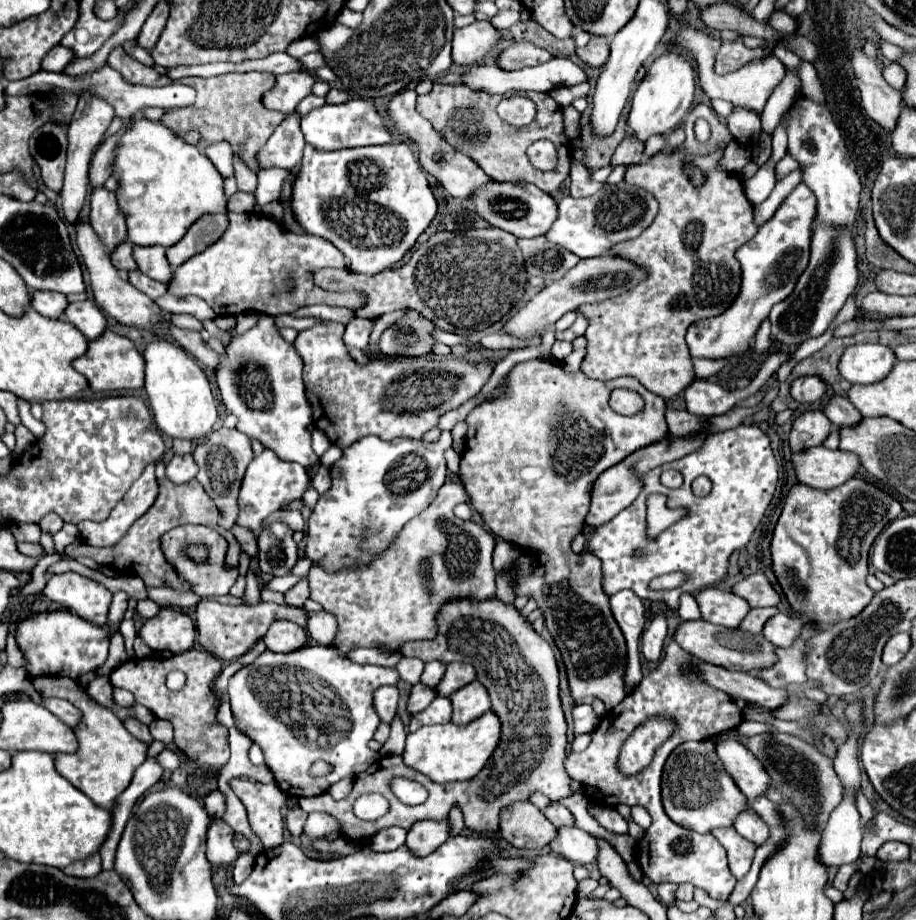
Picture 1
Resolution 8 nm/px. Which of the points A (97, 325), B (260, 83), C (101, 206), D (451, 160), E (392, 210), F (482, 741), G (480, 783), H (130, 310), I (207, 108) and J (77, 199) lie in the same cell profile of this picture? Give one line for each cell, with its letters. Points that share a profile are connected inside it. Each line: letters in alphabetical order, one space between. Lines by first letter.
A
B I
C
D
E
F
G
H
J

